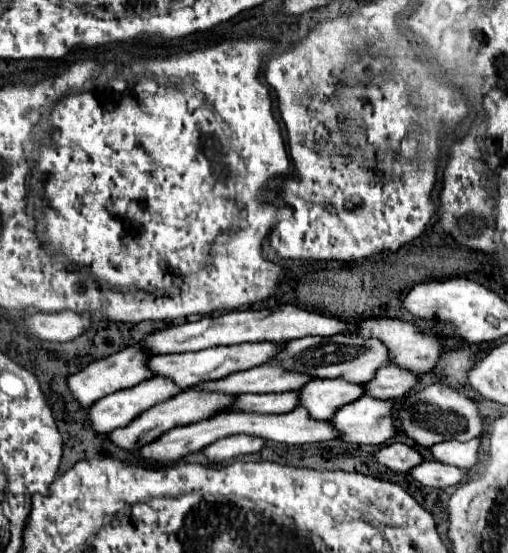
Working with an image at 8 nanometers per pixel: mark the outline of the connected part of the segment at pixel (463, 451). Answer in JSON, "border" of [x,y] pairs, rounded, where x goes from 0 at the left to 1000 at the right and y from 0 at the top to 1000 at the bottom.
{"border":[[[947,790],[915,797],[915,801],[876,797],[876,801],[852,805],[848,816],[852,816],[856,830],[868,837],[931,848],[935,841],[943,841],[943,808],[947,808]]]}

